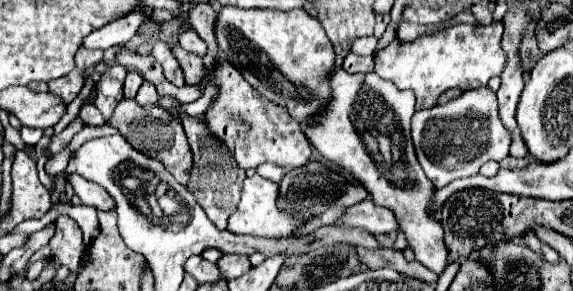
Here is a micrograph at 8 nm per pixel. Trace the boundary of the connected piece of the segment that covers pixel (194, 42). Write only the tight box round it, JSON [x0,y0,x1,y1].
[178,29,206,57]

